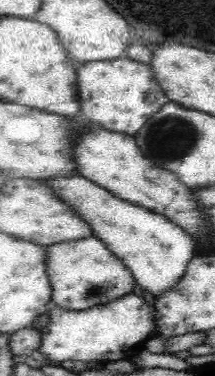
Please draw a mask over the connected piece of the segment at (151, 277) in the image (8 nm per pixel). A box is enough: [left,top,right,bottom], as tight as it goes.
[30,172,197,296]

